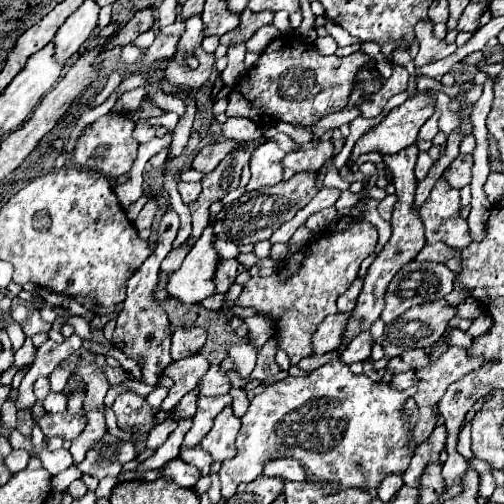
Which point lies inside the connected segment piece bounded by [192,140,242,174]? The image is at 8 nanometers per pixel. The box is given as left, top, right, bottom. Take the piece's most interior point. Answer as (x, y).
(207, 159)

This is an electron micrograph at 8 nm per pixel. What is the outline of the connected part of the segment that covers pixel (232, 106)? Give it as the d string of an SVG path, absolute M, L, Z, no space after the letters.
M290 36L276 38L260 54L260 60L248 74L248 79L241 79L237 83L236 89L230 94L226 115L228 118L250 118L258 124L284 120L288 124L310 126L316 120L320 120L320 116L338 112L346 106L354 84L354 76L358 68L366 66L366 62L368 56L362 52L354 52L344 58L322 56L312 44L308 44L308 48L302 50L296 48Z

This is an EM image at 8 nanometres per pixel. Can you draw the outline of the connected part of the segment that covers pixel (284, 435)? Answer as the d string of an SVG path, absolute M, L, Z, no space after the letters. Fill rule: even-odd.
M452 346L448 348L436 362L430 362L426 368L418 372L418 378L422 380L420 384L408 388L408 390L394 390L388 384L372 382L366 374L352 374L342 360L332 360L318 370L310 372L308 376L294 378L288 376L272 386L268 386L262 394L254 396L254 400L248 406L248 412L242 416L242 428L236 438L236 456L230 460L222 462L222 468L218 472L220 482L222 482L222 498L228 500L238 484L252 482L256 480L264 464L276 458L292 456L296 458L304 470L306 470L306 480L310 482L332 482L338 484L338 488L376 488L378 482L390 474L390 472L404 472L410 464L410 458L414 450L408 448L408 440L416 438L416 444L422 444L434 430L436 420L434 420L434 410L440 400L440 396L446 392L448 384L460 380L468 370L478 368L482 364L480 358L472 358L466 354L464 348ZM406 398L414 398L418 408L420 408L420 420L414 428L408 424L408 416L402 412L402 404Z

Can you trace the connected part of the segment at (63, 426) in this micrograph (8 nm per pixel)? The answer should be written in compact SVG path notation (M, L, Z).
M46 414L40 418L40 428L44 436L60 436L62 440L74 440L86 426L84 414Z

